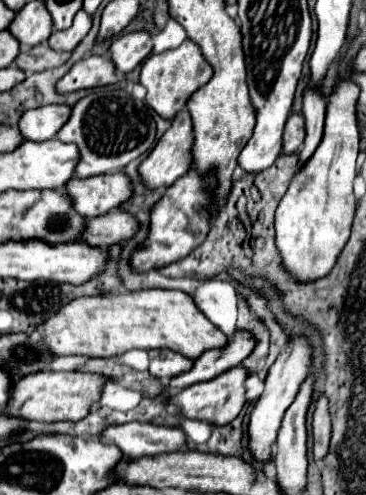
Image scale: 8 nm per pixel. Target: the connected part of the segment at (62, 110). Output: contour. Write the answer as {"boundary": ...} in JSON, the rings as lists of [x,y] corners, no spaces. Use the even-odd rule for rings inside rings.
{"boundary":[[[52,104],[28,110],[18,122],[18,130],[24,140],[50,140],[64,126],[70,116],[70,106]]]}

